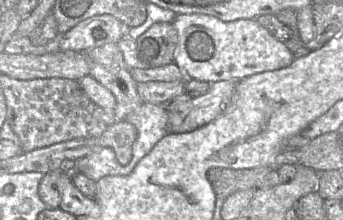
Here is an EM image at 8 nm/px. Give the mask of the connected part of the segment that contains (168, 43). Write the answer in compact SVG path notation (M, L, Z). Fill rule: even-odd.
M170 22L152 24L136 39L137 56L145 68L155 68L174 62L178 33Z

